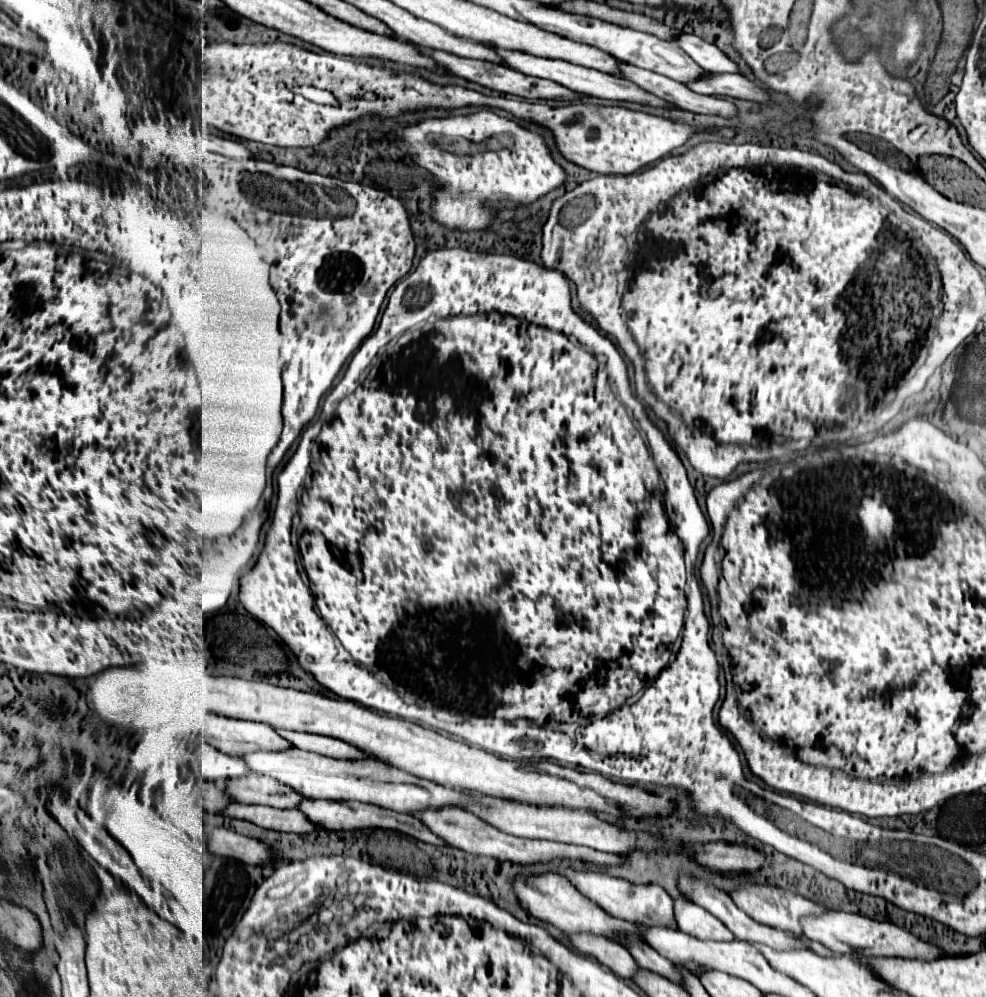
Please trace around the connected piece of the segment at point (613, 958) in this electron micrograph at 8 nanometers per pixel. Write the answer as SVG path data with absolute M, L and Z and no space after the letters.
M577 933L577 935L571 935L571 943L581 953L593 955L599 963L603 963L605 967L609 967L623 979L633 979L633 975L637 975L637 971L641 969L639 963L633 959L633 955L629 955L629 949L625 949L621 943L609 941L605 937Z

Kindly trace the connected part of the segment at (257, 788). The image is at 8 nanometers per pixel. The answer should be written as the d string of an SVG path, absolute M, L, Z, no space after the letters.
M243 775L227 781L229 793L237 803L257 803L269 805L277 809L297 809L297 803L305 799L295 791L289 791L285 783L277 783L277 779L265 779L265 775Z

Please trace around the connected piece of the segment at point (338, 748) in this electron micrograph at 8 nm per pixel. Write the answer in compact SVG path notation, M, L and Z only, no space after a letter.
M279 729L279 733L285 735L285 739L289 739L299 749L315 751L315 753L321 753L327 757L335 757L335 759L369 757L363 751L359 751L357 747L353 747L341 739L333 739L333 737L325 737L325 735L311 735L311 733L295 733L295 731L285 731L285 729Z

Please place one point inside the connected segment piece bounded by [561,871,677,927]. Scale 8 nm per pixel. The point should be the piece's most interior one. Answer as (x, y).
(649, 904)

